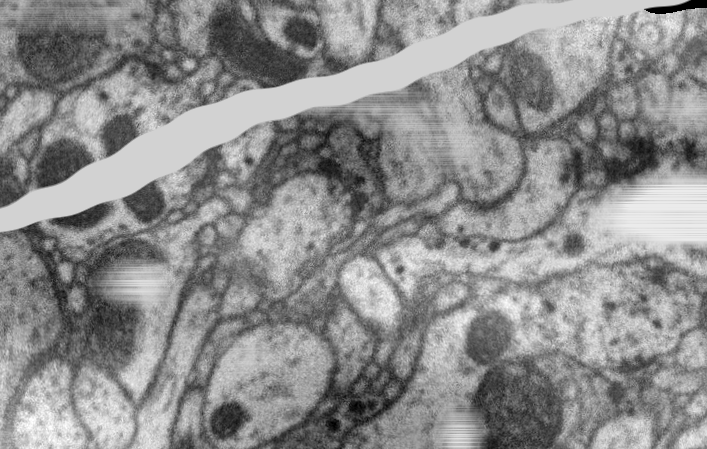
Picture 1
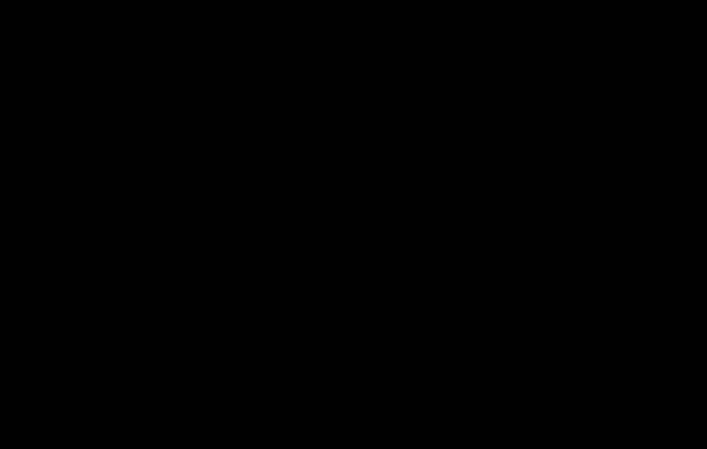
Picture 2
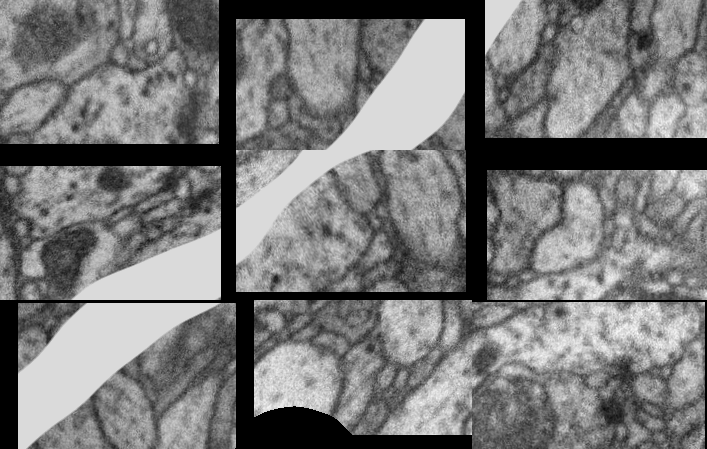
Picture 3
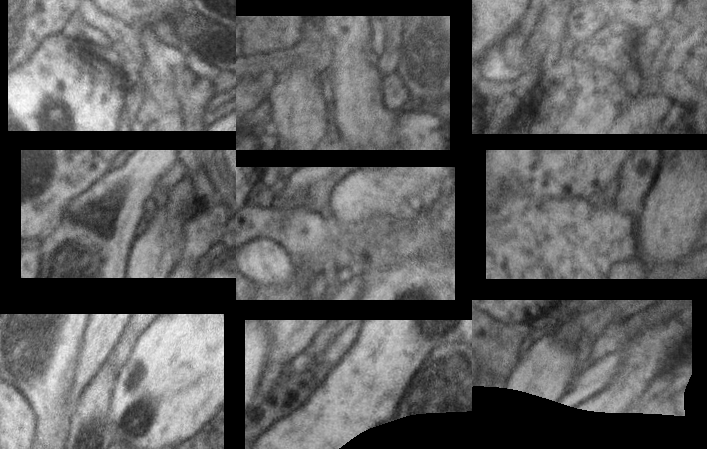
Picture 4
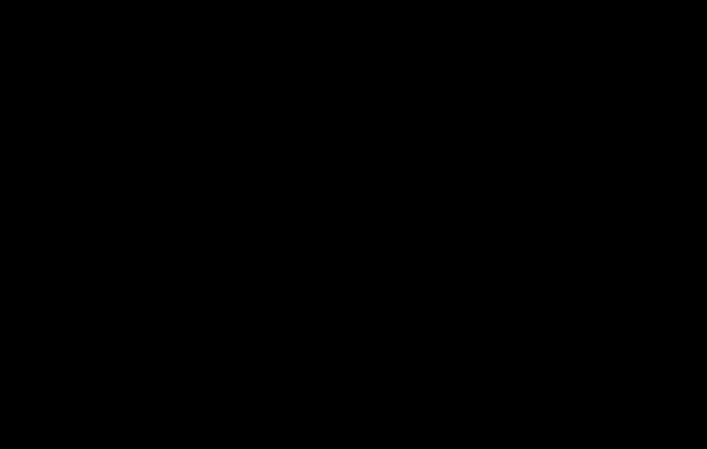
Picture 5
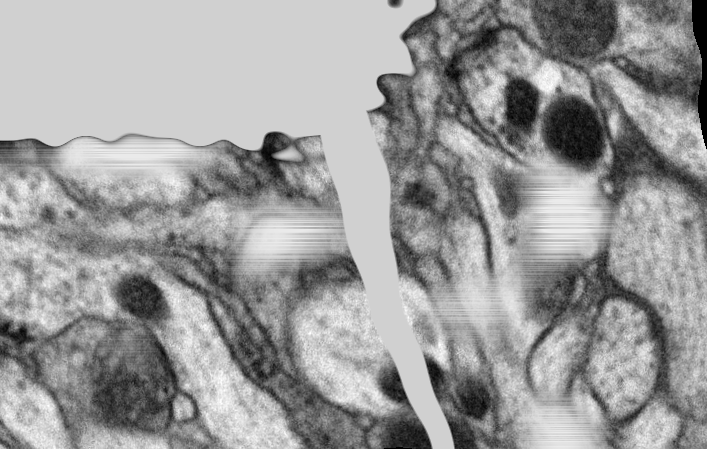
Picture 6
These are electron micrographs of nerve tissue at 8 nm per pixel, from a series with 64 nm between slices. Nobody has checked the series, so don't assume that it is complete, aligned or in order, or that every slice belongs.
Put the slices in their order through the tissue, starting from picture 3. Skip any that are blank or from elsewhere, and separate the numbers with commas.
3, 1, 6, 4

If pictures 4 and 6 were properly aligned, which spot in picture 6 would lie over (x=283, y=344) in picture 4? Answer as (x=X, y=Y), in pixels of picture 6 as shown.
(x=272, y=313)

